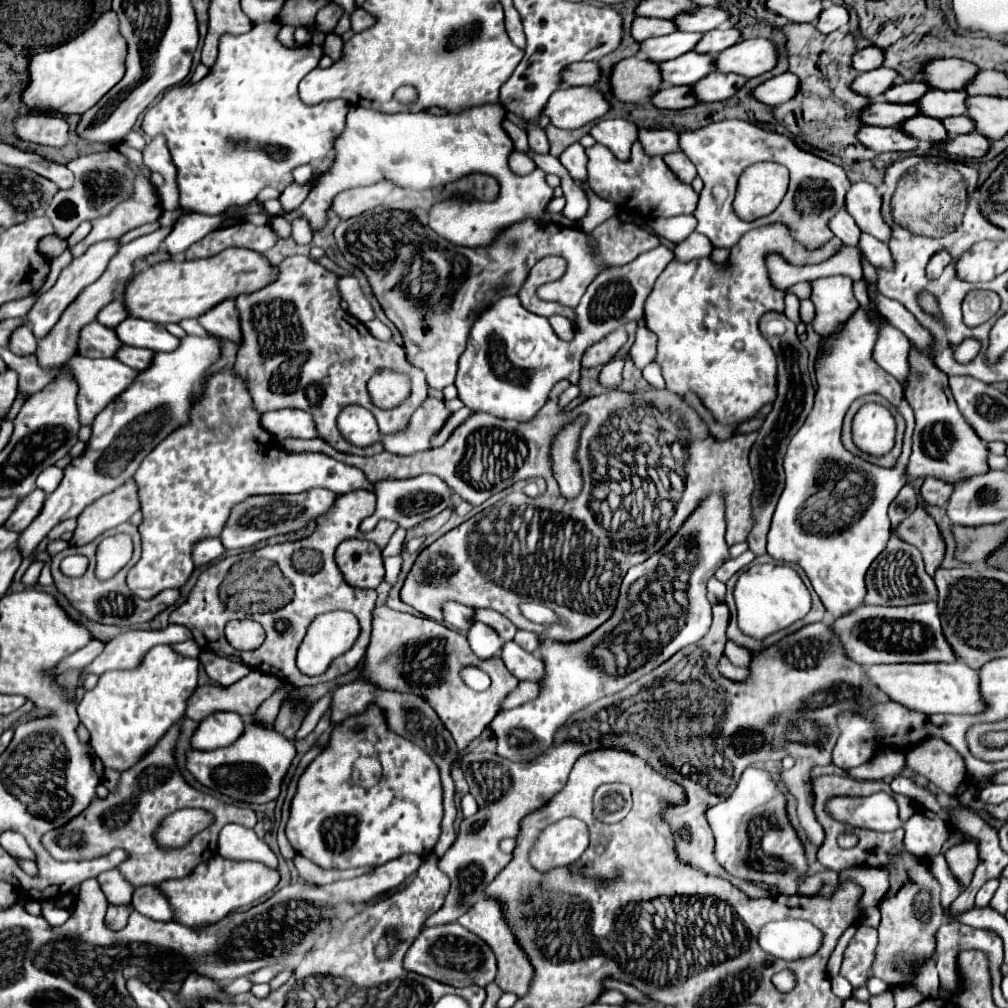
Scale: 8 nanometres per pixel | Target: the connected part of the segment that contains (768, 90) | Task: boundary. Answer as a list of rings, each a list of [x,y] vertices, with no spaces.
[[[786,72],[786,74],[780,74],[780,76],[760,84],[754,90],[754,94],[760,102],[770,104],[770,106],[778,106],[778,104],[792,100],[796,96],[798,88],[800,88],[800,78],[792,72]]]

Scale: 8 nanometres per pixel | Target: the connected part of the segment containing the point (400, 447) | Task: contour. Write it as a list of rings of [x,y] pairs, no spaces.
[[[428,396],[422,406],[416,410],[416,414],[410,416],[408,428],[400,434],[392,432],[390,436],[380,436],[380,442],[384,444],[386,452],[394,452],[398,456],[408,456],[414,452],[430,450],[430,440],[440,432],[440,428],[446,424],[452,412],[446,408],[444,398]]]

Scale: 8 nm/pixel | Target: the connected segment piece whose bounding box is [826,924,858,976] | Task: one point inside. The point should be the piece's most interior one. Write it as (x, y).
(836, 957)

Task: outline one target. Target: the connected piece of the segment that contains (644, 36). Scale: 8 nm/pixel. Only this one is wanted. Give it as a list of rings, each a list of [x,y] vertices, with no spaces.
[[[638,16],[632,24],[632,38],[636,38],[638,42],[654,38],[654,36],[666,36],[676,32],[676,24],[672,20],[664,20],[664,18],[642,18]]]

